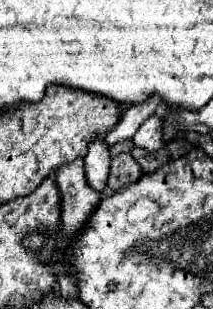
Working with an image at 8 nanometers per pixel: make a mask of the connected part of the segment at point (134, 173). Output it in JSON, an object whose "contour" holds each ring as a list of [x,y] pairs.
{"contour":[[[122,153],[118,157],[112,159],[112,167],[110,167],[110,177],[108,177],[108,189],[112,191],[120,191],[124,187],[128,187],[130,183],[138,181],[142,177],[142,167],[134,161],[132,155]]]}

